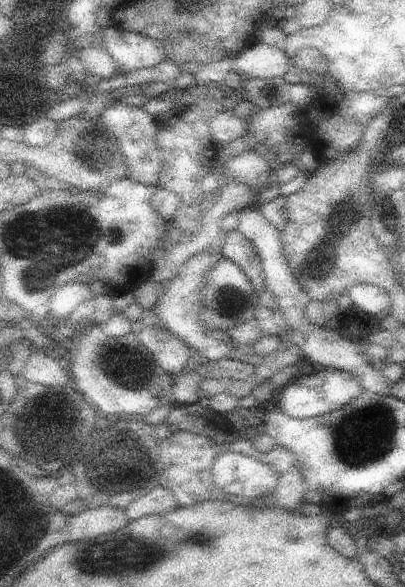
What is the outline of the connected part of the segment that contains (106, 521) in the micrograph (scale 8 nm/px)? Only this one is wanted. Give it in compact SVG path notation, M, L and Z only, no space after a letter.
M108 505L89 507L77 515L68 517L67 524L59 531L58 537L64 542L87 540L120 531L130 522L125 509L116 509Z

